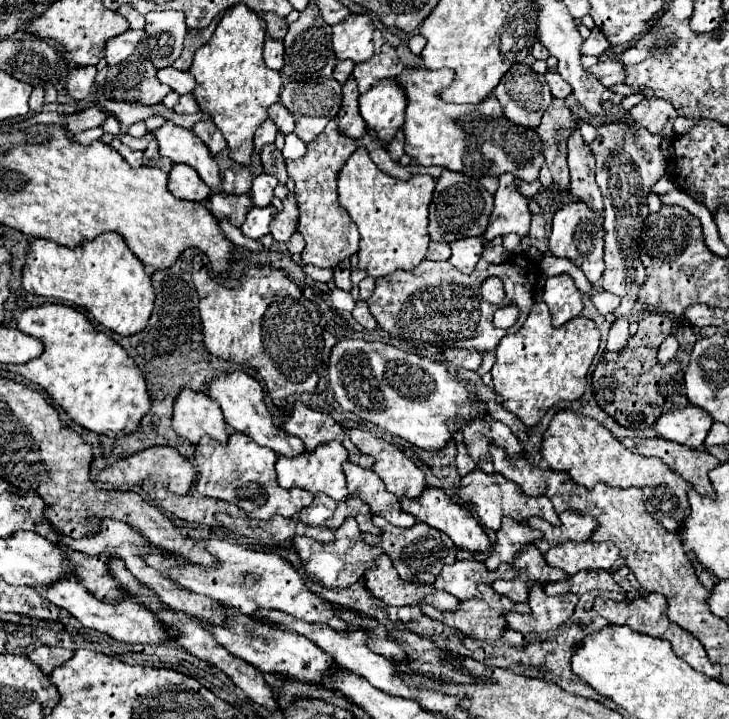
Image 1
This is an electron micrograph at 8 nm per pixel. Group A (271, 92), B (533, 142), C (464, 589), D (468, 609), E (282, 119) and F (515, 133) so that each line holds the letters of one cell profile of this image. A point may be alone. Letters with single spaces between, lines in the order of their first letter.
A
B F
C
D
E

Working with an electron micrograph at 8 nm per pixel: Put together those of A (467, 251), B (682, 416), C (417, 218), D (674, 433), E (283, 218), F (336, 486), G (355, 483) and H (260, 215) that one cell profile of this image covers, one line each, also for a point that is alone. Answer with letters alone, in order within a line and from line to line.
A
B D
C
E
F
G
H

